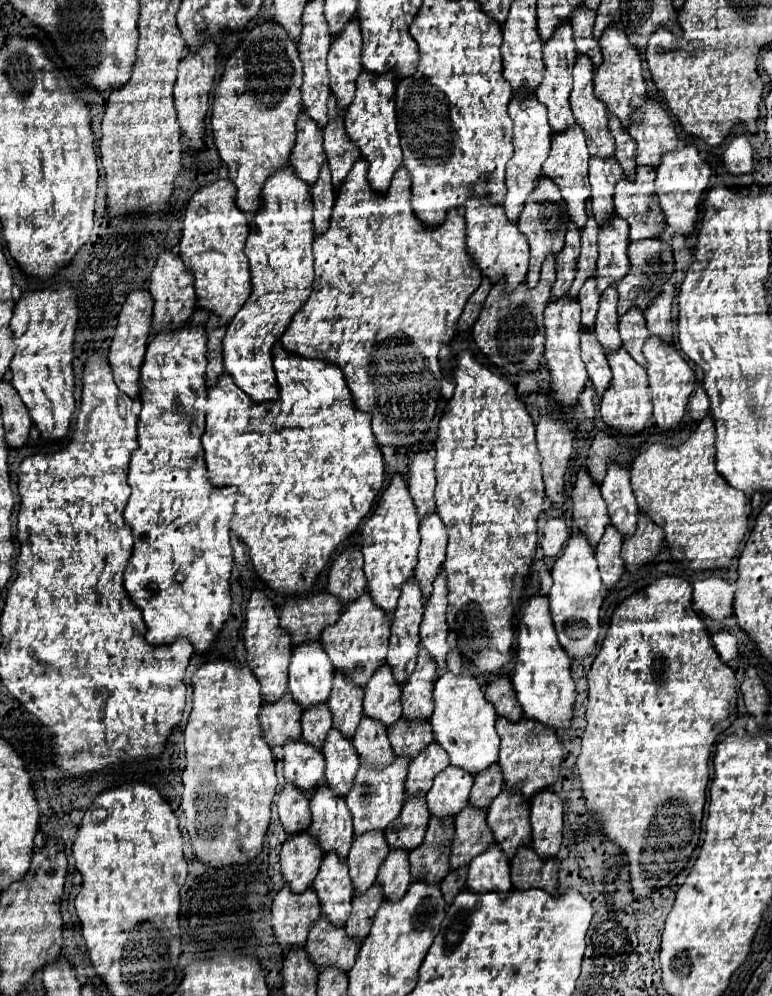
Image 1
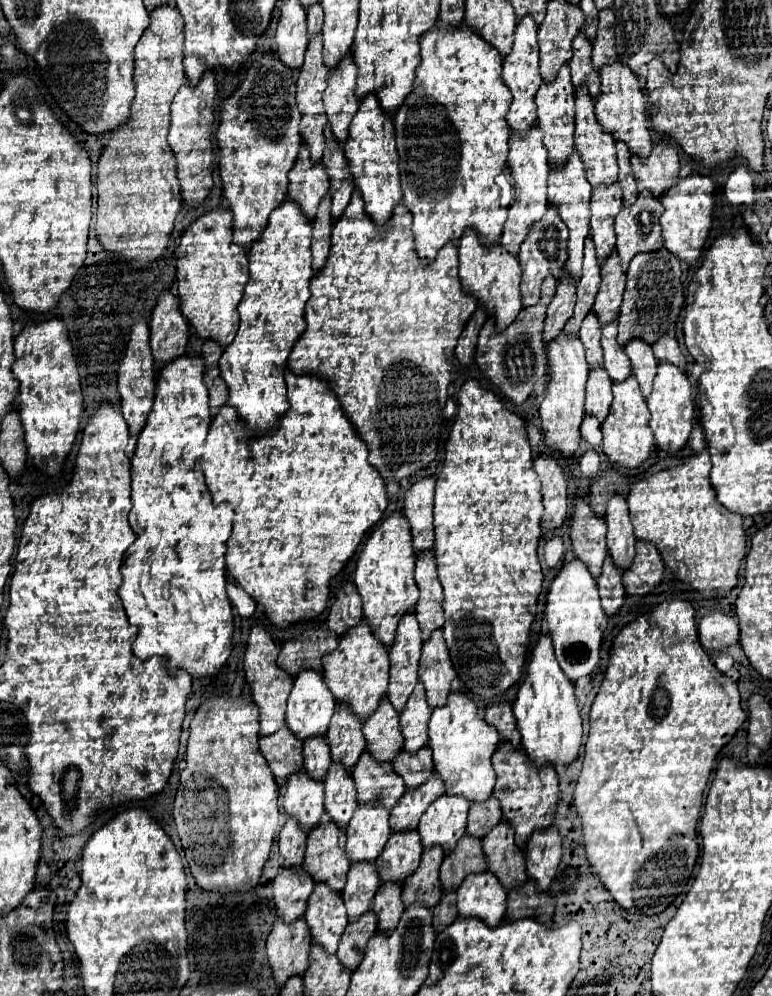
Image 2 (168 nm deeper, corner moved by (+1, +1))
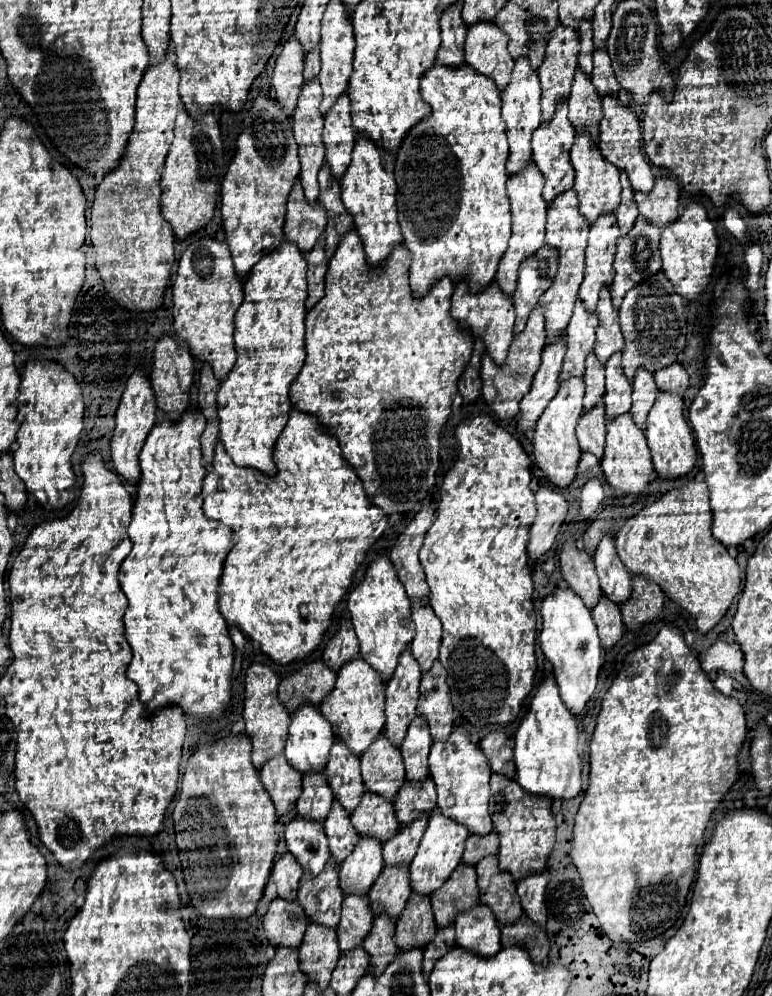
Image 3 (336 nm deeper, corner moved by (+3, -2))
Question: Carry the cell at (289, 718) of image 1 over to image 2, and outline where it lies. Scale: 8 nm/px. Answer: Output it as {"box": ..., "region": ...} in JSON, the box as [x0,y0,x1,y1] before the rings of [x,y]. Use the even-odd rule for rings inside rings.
{"box":[259,726,303,786],"region":[[[287,726],[271,736],[259,738],[259,750],[279,786],[283,786],[291,774],[303,770],[303,742],[295,740],[295,736],[287,732]]]}

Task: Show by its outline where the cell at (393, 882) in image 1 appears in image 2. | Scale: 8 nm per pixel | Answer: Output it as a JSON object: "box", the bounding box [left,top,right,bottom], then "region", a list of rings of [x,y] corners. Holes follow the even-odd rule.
{"box":[373,882,405,932],"region":[[[391,882],[383,884],[381,890],[373,898],[373,912],[377,916],[377,930],[393,932],[403,910],[405,908],[401,902],[401,886],[391,884]]]}

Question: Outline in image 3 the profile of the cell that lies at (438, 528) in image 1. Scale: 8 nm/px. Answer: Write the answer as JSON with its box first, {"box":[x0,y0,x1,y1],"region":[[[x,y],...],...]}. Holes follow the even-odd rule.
{"box":[411,599,441,673],"region":[[[429,599],[425,603],[413,603],[413,623],[415,623],[415,639],[411,643],[413,657],[419,661],[421,673],[429,671],[433,661],[439,657],[441,647],[441,621],[433,615],[429,607]]]}

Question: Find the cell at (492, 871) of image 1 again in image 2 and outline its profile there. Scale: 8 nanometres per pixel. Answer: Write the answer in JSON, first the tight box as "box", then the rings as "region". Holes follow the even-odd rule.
{"box":[457,872,507,928],"region":[[[491,872],[469,876],[457,890],[457,910],[461,918],[479,918],[495,928],[507,906],[507,892]]]}

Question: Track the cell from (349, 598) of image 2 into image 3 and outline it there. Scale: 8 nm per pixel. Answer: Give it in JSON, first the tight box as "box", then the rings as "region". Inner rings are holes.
{"box":[323,617,359,671],"region":[[[351,617],[341,619],[337,633],[329,639],[323,657],[325,663],[329,663],[329,667],[333,671],[337,671],[345,661],[353,659],[359,655],[359,641],[357,641],[357,633],[353,631],[353,623]]]}

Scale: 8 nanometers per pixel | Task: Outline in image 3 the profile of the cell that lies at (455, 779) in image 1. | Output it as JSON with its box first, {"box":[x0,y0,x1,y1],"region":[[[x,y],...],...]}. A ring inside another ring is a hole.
{"box":[409,811,469,895],"region":[[[439,811],[431,813],[429,825],[423,833],[417,855],[415,855],[415,859],[409,867],[411,869],[411,887],[413,887],[413,891],[417,891],[419,895],[431,895],[433,891],[437,891],[449,879],[453,869],[461,863],[467,835],[469,835],[469,831],[465,831],[465,827],[461,827],[461,823],[453,823],[453,819],[447,819]]]}

